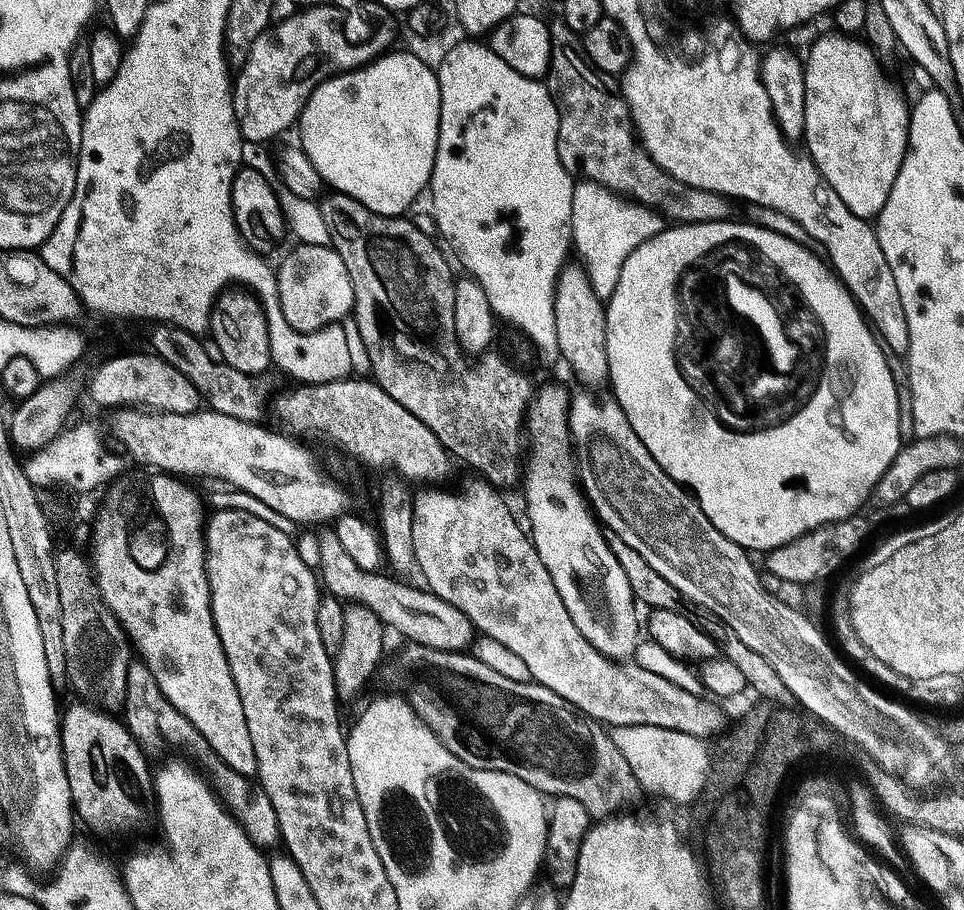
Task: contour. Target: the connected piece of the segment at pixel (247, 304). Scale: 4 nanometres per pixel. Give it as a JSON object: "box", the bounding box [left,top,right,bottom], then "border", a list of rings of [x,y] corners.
{"box":[210,290,272,377],"border":[[[229,290],[216,302],[212,312],[210,336],[213,336],[215,349],[224,355],[224,363],[247,376],[261,377],[272,363],[272,334],[266,316],[258,304],[259,299],[244,290]]]}

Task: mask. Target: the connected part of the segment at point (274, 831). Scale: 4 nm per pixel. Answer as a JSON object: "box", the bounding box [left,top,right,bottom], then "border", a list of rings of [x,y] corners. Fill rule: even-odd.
{"box":[122,662,281,850],"border":[[[134,662],[130,666],[130,678],[122,716],[128,725],[129,732],[140,743],[141,748],[151,750],[151,748],[160,748],[163,744],[169,744],[172,748],[189,748],[198,759],[205,759],[204,764],[208,767],[206,776],[216,795],[220,797],[235,820],[243,826],[250,839],[261,850],[269,850],[268,848],[281,843],[278,814],[274,814],[274,806],[266,790],[261,788],[255,779],[230,770],[230,766],[226,766],[213,754],[211,746],[204,741],[200,731],[169,702],[166,694],[162,694],[154,675],[143,662]]]}

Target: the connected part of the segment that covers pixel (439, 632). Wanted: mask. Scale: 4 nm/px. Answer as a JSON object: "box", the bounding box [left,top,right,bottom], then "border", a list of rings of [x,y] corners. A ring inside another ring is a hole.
{"box":[320,530,477,653],"border":[[[328,530],[320,536],[320,568],[322,584],[333,597],[352,606],[369,608],[392,631],[405,636],[412,644],[421,644],[423,648],[433,648],[439,652],[467,653],[472,639],[477,639],[475,625],[454,606],[442,602],[434,593],[423,587],[411,588],[401,579],[391,575],[384,576],[380,572],[367,572],[346,554],[342,542],[338,542],[338,534]],[[324,571],[324,576],[323,572]],[[329,588],[329,590],[328,590]]]}

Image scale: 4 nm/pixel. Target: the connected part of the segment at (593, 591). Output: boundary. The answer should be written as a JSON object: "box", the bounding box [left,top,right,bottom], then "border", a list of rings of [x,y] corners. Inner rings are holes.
{"box":[526,384,642,662],"border":[[[548,384],[541,392],[539,389],[535,393],[528,409],[526,432],[530,437],[530,451],[526,456],[529,520],[527,523],[530,525],[532,545],[538,550],[542,562],[546,562],[546,570],[550,570],[550,578],[554,578],[554,586],[558,586],[558,594],[562,594],[562,602],[566,602],[566,610],[570,610],[570,618],[574,618],[574,626],[582,630],[586,640],[605,658],[628,662],[635,657],[636,648],[642,641],[642,620],[636,617],[638,601],[632,592],[630,578],[626,578],[626,570],[622,570],[614,550],[610,550],[609,537],[605,529],[594,515],[581,485],[577,483],[578,468],[574,463],[572,431],[568,429],[569,407],[570,392],[560,384]]]}

